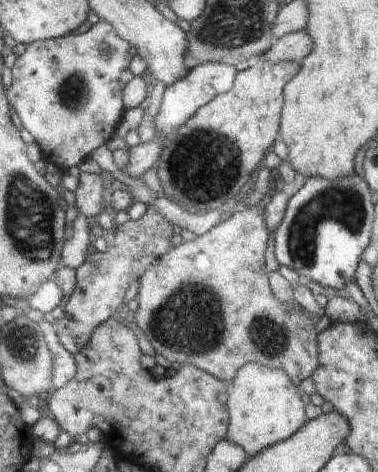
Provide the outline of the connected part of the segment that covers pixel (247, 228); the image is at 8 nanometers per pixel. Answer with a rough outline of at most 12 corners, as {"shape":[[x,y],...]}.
{"shape":[[270,197],[152,263],[137,327],[168,364],[294,383],[318,319],[274,296]]}

